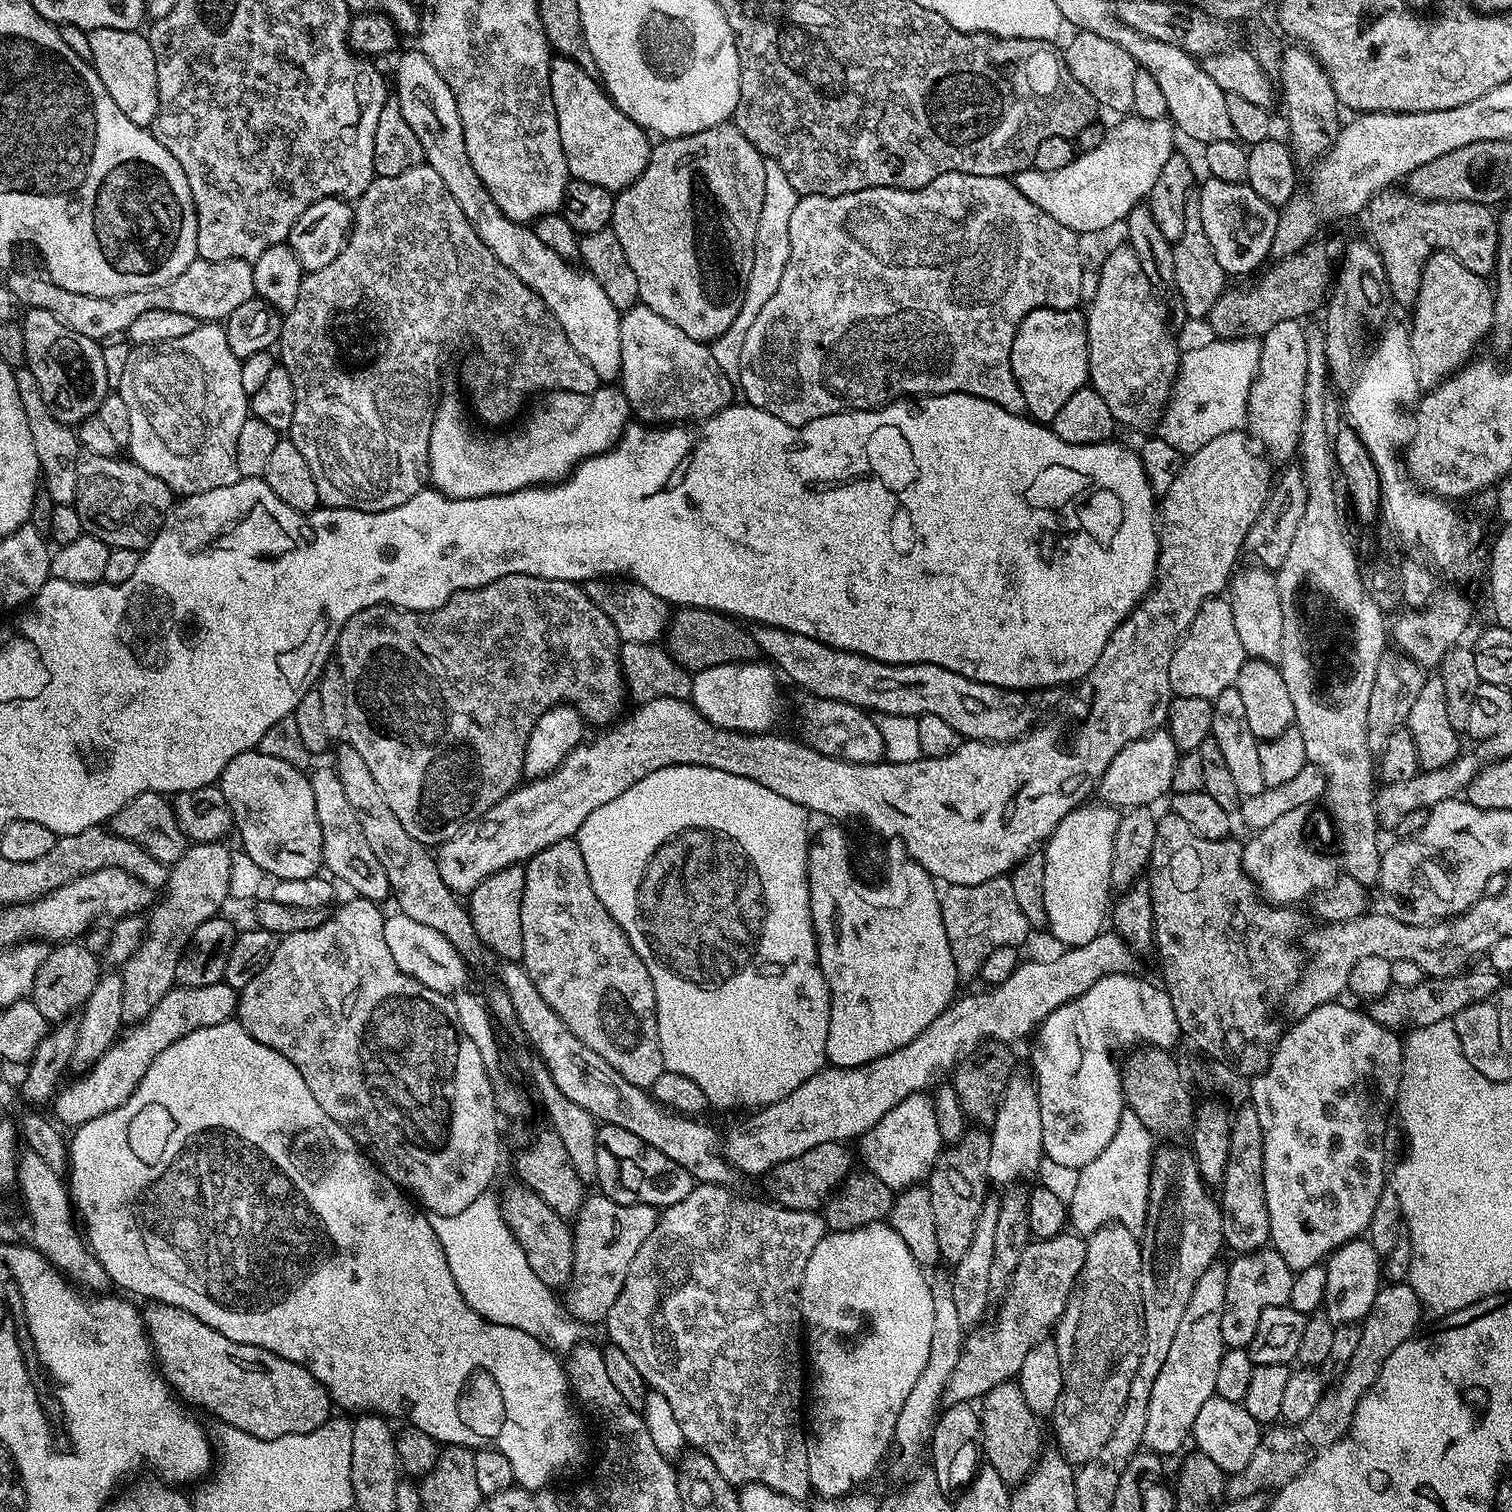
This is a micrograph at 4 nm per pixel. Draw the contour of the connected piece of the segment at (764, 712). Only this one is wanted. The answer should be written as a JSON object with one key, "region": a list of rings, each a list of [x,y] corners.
{"region":[[[749,662],[710,666],[692,676],[690,702],[714,726],[731,732],[767,732],[780,720],[778,672],[771,663]]]}

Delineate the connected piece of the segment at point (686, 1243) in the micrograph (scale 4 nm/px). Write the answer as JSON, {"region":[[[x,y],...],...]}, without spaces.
{"region":[[[689,1198],[675,1203],[659,1213],[650,1238],[642,1242],[638,1254],[634,1254],[634,1262],[630,1262],[622,1294],[618,1294],[614,1306],[610,1306],[610,1314],[606,1321],[607,1339],[616,1344],[618,1350],[622,1350],[626,1358],[630,1358],[630,1362],[634,1362],[638,1374],[642,1374],[649,1389],[666,1398],[674,1410],[674,1417],[677,1418],[687,1443],[695,1451],[706,1453],[710,1462],[718,1466],[722,1478],[737,1486],[765,1484],[778,1494],[807,1501],[812,1492],[812,1483],[808,1469],[808,1440],[805,1425],[802,1423],[802,1405],[806,1400],[806,1360],[802,1355],[800,1283],[804,1277],[806,1262],[810,1262],[814,1254],[814,1246],[818,1246],[818,1242],[822,1242],[826,1234],[824,1217],[819,1211],[790,1210],[769,1201],[752,1202],[744,1198],[714,1201],[696,1199]]]}

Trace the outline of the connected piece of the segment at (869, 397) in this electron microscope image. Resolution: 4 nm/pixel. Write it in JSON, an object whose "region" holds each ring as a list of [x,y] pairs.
{"region":[[[947,172],[921,188],[867,188],[841,196],[800,196],[794,206],[794,215],[790,218],[789,234],[790,258],[786,261],[786,270],[782,270],[782,279],[779,282],[778,290],[770,297],[770,302],[766,302],[766,306],[762,306],[758,318],[754,318],[754,326],[750,326],[750,330],[746,330],[746,342],[742,342],[738,388],[739,391],[740,388],[744,391],[743,399],[747,403],[766,410],[766,414],[774,414],[774,418],[782,418],[782,422],[786,422],[790,426],[802,426],[806,422],[814,422],[818,418],[826,418],[830,414],[838,414],[839,412],[866,412],[874,408],[882,408],[885,404],[893,403],[901,398],[945,396],[955,392],[989,400],[1015,416],[1025,415],[1028,411],[1026,398],[1022,398],[1022,390],[1018,386],[1010,366],[1010,350],[1014,346],[1014,334],[1018,334],[1018,326],[1022,322],[1022,318],[1026,318],[1026,314],[1030,314],[1030,310],[1035,308],[1053,308],[1054,310],[1080,308],[1082,304],[1080,299],[1084,296],[1084,260],[1080,257],[1081,237],[1074,230],[1062,226],[1062,222],[1056,222],[1054,218],[1050,218],[1050,214],[1046,214],[1046,210],[1034,206],[1034,202],[1030,202],[1030,198],[1026,198],[1026,194],[1022,194],[1016,183],[1007,176],[979,176],[978,174]]]}

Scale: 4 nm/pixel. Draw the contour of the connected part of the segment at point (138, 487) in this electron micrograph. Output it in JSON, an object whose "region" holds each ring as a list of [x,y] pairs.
{"region":[[[81,451],[78,458],[78,494],[74,507],[78,510],[78,518],[82,518],[82,526],[87,535],[102,538],[109,548],[134,550],[141,553],[149,548],[154,537],[164,527],[164,519],[174,503],[174,493],[162,478],[154,478],[150,470],[142,470],[131,458],[119,460],[119,455],[103,456],[88,451]]]}

